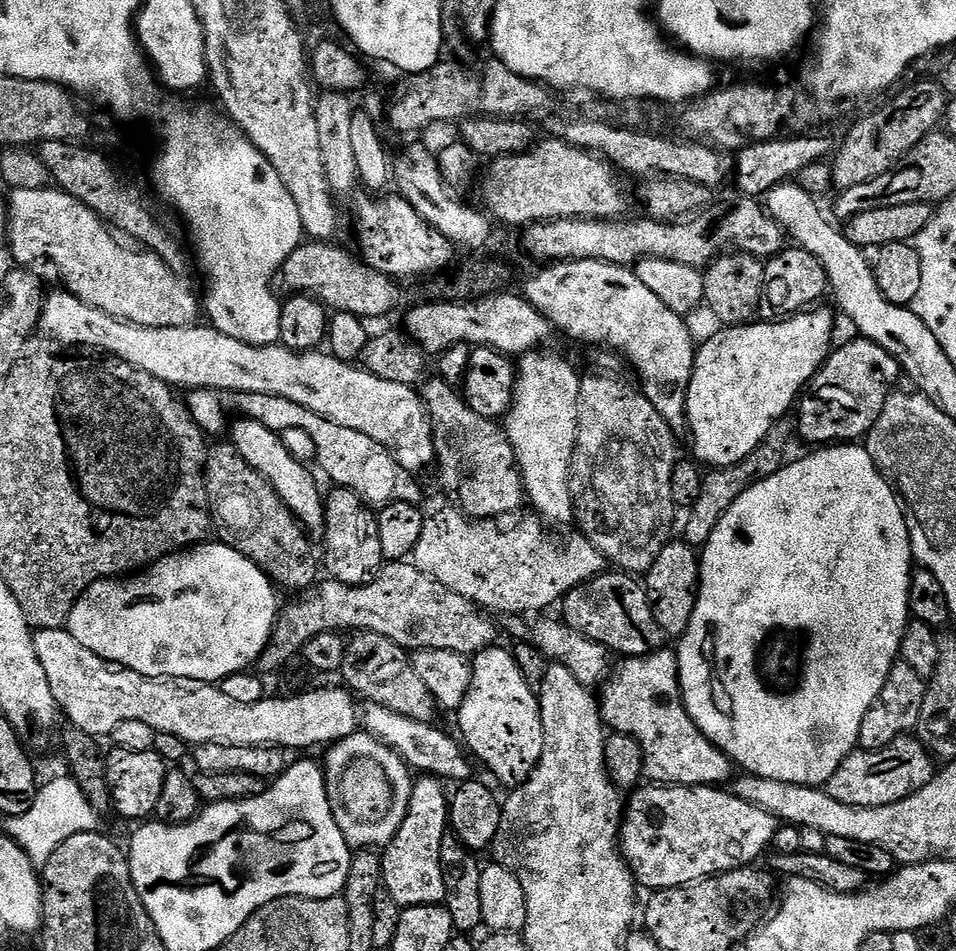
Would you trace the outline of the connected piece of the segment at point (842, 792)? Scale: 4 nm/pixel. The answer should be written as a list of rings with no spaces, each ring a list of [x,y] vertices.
[[[915,735],[899,736],[890,746],[877,752],[857,750],[848,755],[838,770],[828,779],[826,790],[830,798],[846,802],[846,806],[890,806],[922,790],[937,775],[938,768],[931,752]]]

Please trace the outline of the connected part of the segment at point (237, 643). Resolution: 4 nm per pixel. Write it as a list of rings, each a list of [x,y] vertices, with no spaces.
[[[212,543],[172,552],[127,578],[94,582],[78,598],[66,631],[103,660],[121,664],[143,676],[173,676],[216,684],[230,674],[251,669],[276,626],[277,589],[268,575],[231,543]]]

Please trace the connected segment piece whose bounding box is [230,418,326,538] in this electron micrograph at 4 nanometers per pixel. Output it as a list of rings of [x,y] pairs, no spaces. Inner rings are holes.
[[[243,418],[237,419],[230,428],[230,443],[242,454],[242,458],[256,473],[272,485],[272,489],[282,498],[305,532],[313,537],[320,538],[324,535],[324,501],[325,493],[320,493],[320,484],[312,477],[312,472],[284,445],[285,437],[274,430],[266,430],[262,422],[254,422]]]

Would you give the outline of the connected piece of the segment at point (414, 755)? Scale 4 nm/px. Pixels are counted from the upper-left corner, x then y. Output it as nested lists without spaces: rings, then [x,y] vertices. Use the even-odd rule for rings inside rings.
[[[365,703],[362,708],[363,731],[393,748],[409,769],[420,774],[437,777],[444,782],[449,782],[448,780],[463,782],[473,779],[473,761],[470,759],[469,753],[465,751],[458,740],[456,742],[442,729],[436,727],[435,723],[423,724],[420,721],[414,721],[413,718],[403,717],[402,714],[388,710],[384,706]]]

